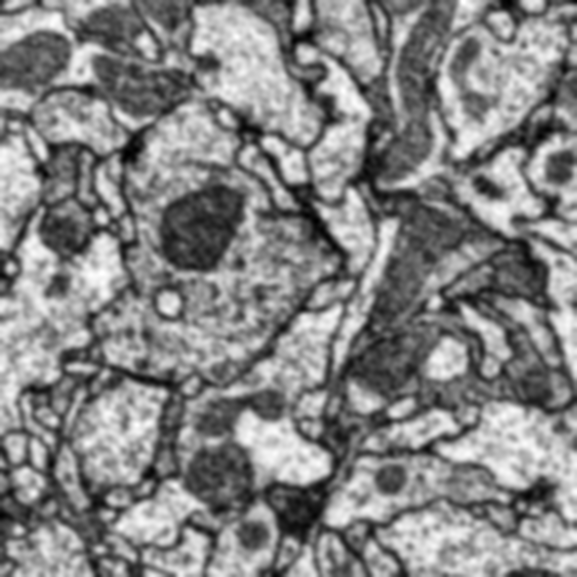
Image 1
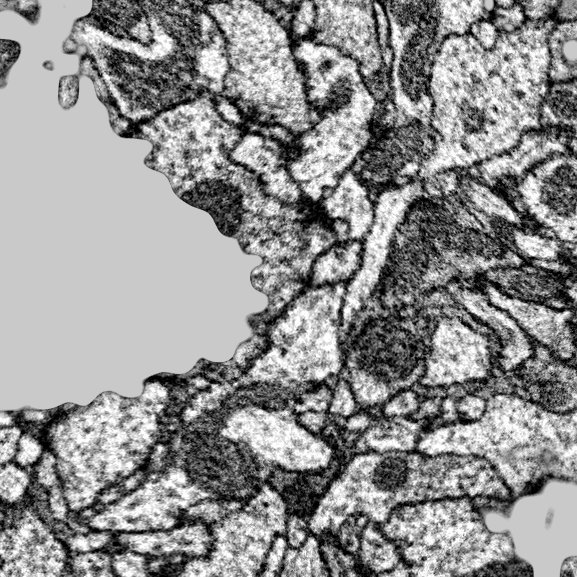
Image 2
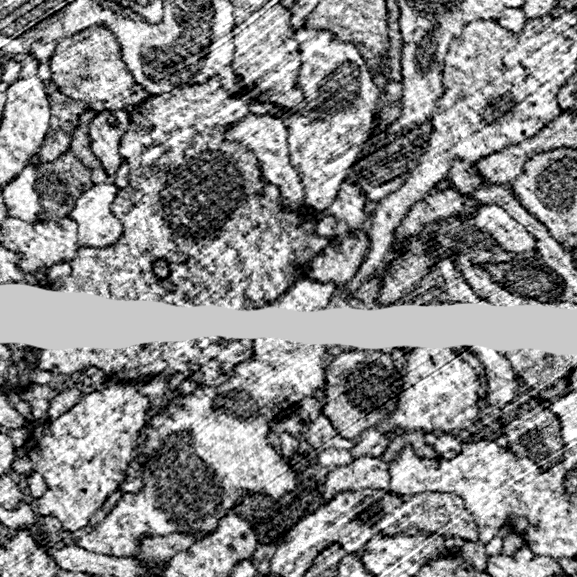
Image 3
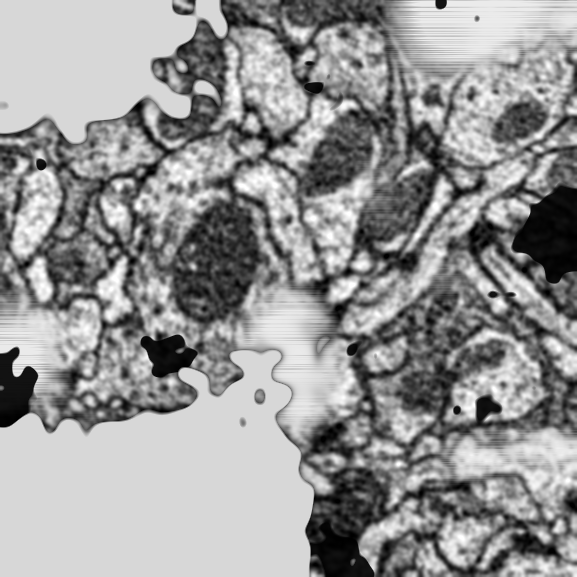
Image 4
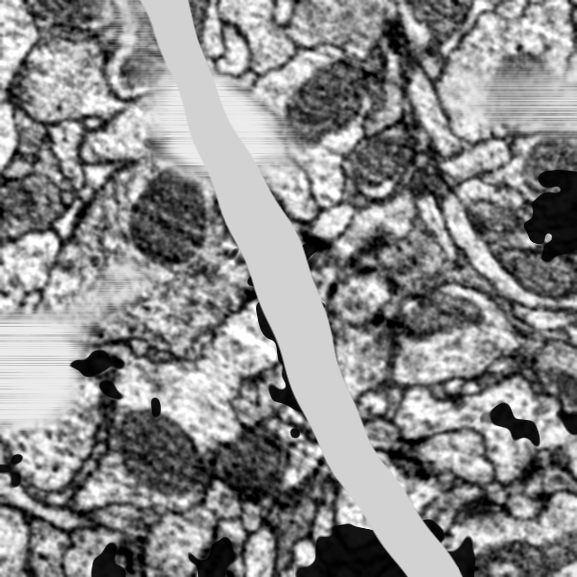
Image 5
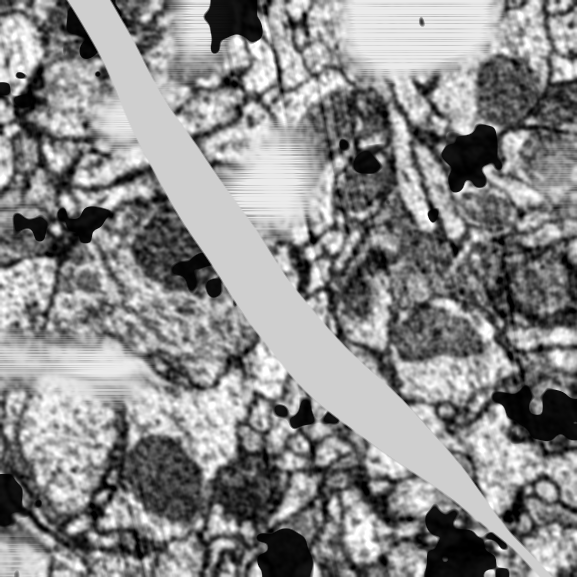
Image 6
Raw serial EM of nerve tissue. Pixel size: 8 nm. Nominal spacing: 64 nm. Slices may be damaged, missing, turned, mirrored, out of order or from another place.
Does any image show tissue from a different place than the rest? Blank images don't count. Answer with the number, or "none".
none

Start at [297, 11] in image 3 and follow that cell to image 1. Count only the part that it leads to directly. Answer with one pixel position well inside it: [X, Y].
[302, 13]

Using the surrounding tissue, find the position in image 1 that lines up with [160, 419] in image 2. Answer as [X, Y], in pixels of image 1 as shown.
[158, 422]

